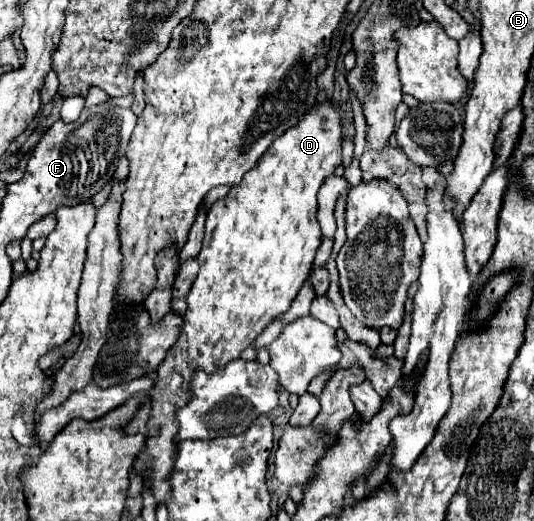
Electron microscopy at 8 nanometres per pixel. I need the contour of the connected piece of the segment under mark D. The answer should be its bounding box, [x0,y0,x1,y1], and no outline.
[134,100,344,502]

